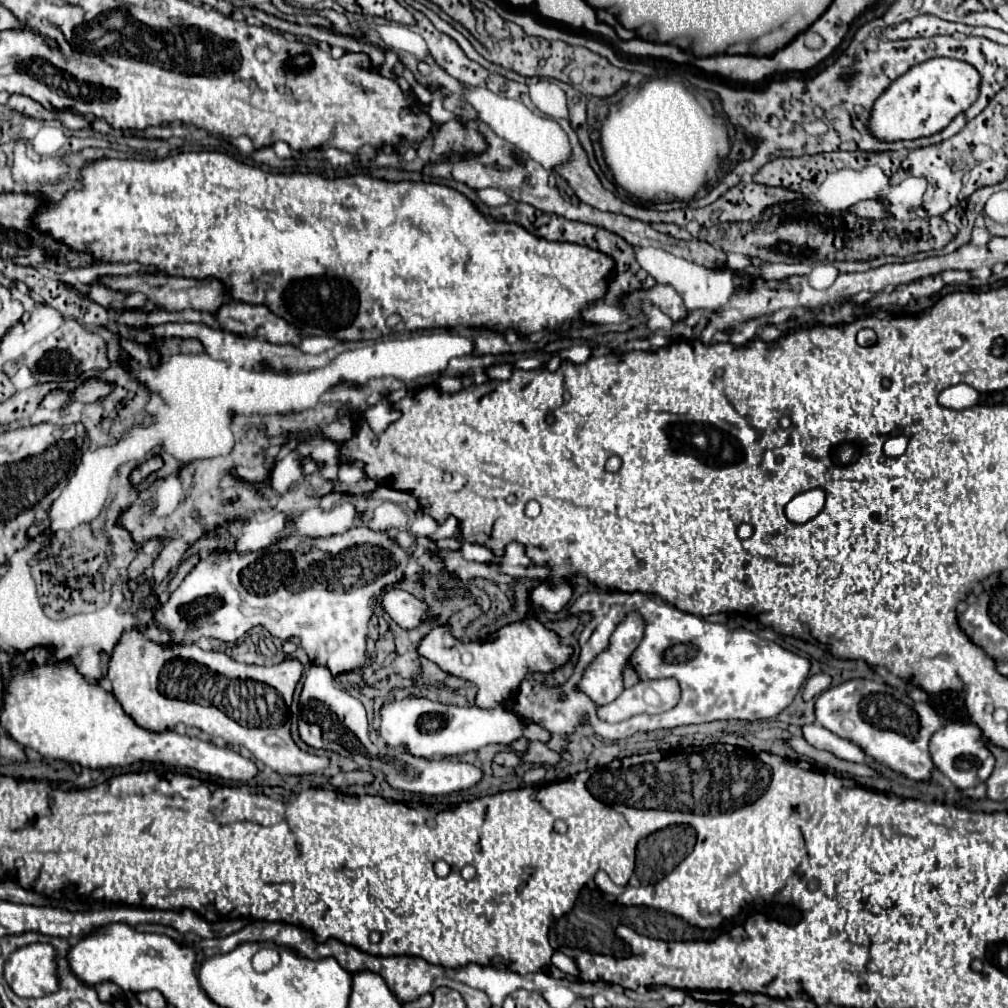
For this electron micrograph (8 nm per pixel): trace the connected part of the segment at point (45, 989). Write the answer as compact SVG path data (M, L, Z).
M31 943L15 949L5 963L5 981L19 997L43 997L57 991L55 949L47 943Z

